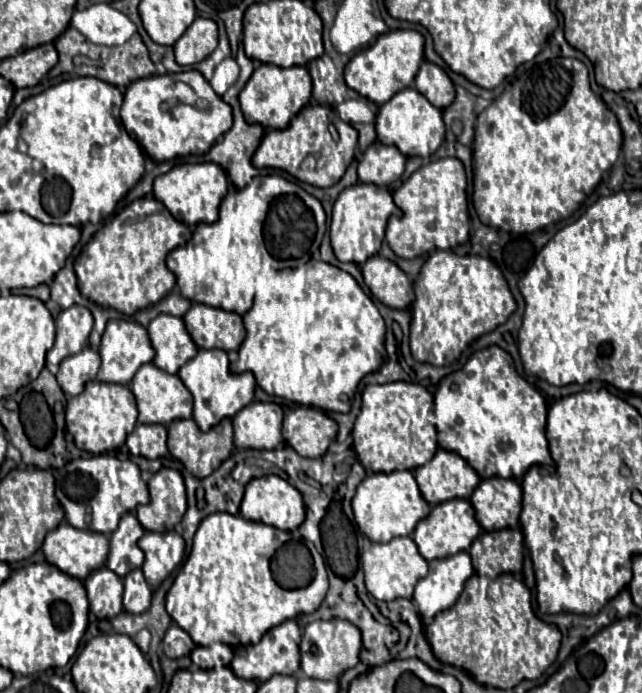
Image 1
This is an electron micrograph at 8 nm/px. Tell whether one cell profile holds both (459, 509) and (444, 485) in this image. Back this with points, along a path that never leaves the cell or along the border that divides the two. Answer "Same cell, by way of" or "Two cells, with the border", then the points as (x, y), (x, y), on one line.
Two cells, with the border (431, 506), (438, 505), (439, 503), (444, 503), (445, 501), (450, 501), (451, 499), (470, 500)

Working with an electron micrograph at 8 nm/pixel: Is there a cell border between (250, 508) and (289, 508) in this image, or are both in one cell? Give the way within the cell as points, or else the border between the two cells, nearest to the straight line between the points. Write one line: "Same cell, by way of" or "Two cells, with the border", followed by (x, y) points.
Same cell, by way of (291, 505)

